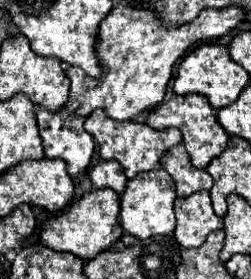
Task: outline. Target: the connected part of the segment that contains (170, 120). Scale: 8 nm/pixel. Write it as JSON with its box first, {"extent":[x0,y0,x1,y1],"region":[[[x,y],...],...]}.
{"extent":[148,93,228,167],"region":[[[198,93],[190,95],[174,95],[170,101],[164,101],[160,107],[154,107],[148,115],[148,125],[154,129],[166,129],[166,127],[178,127],[184,135],[184,147],[188,149],[188,155],[192,159],[194,167],[208,167],[208,163],[218,157],[224,147],[228,145],[228,133],[224,127],[216,121],[216,111],[210,107],[206,97],[200,97]]]}

